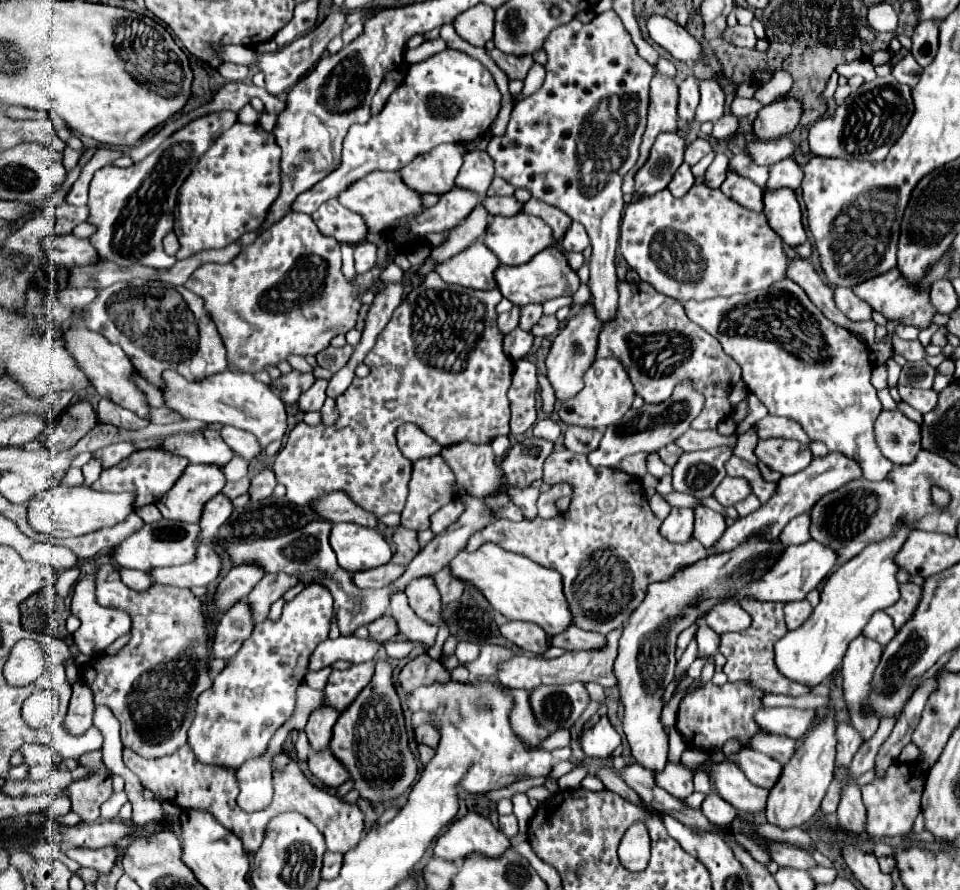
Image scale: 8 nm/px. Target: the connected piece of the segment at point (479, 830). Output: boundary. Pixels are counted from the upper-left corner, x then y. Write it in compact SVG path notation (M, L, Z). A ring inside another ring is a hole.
M467 813L435 841L435 855L451 863L463 863L471 853L501 857L509 847L511 841L487 817Z

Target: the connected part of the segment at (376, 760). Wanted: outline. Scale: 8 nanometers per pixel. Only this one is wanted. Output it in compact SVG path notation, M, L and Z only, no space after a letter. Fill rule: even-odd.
M377 661L371 683L341 713L333 727L331 753L349 771L361 799L369 803L385 803L411 791L419 771L419 761L409 747L403 707L393 683L393 669L391 661Z

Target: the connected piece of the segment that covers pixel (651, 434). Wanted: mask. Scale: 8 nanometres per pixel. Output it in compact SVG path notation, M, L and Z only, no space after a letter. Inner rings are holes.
M689 379L681 381L667 401L663 401L663 403L643 403L643 407L629 409L617 423L609 425L605 429L603 439L601 439L601 447L587 455L589 463L593 463L595 467L603 465L603 467L615 469L615 465L625 455L639 453L639 451L645 451L645 453L647 451L659 451L661 447L679 439L691 427L691 421L701 413L703 403L705 403L705 397L703 397L701 391L697 391L693 387L693 383Z

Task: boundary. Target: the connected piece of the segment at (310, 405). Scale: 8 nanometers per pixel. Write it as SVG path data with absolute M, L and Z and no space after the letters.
M317 379L301 397L299 397L299 407L301 411L317 411L323 407L325 403L325 389L327 389L327 383L325 379Z

